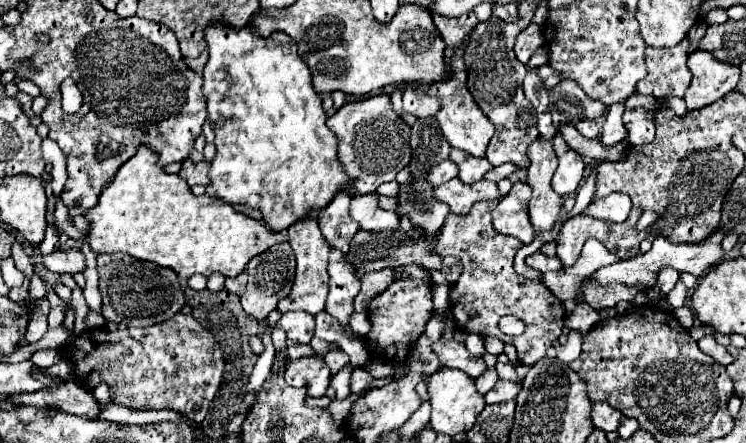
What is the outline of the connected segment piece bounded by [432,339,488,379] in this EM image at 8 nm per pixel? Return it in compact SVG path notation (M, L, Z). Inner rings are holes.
M440 339L438 343L432 345L432 349L436 351L442 367L460 369L460 371L468 373L468 377L472 377L472 379L478 379L488 369L488 365L484 363L482 357L472 355L462 343L456 343L454 339L450 339L450 341Z

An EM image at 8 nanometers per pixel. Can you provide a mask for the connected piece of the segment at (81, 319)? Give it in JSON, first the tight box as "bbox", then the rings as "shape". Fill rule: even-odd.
{"bbox":[70,287,88,335],"shape":[[[80,287],[72,289],[72,299],[70,299],[72,307],[74,307],[75,320],[74,320],[74,333],[80,335],[87,330],[86,315],[88,315],[88,305],[84,299],[84,293]]]}

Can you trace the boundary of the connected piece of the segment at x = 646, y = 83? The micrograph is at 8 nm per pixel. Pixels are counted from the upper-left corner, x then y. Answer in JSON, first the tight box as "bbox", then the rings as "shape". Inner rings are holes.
{"bbox":[638,39,690,97],"shape":[[[682,39],[676,47],[662,51],[648,47],[646,49],[646,67],[648,75],[638,83],[642,95],[654,97],[684,97],[686,87],[690,85],[690,71],[686,67],[688,59],[688,39]]]}

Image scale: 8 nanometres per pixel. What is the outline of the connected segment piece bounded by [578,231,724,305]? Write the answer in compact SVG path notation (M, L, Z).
M718 231L716 235L712 235L712 237L708 237L706 241L696 243L696 245L686 245L686 243L674 245L674 243L670 243L670 241L664 239L664 237L656 237L656 239L654 239L654 245L652 245L652 249L650 249L648 253L636 255L636 257L626 259L626 261L612 263L612 265L608 265L608 267L602 267L602 269L598 269L596 273L592 273L590 279L584 279L582 285L580 285L580 297L578 297L578 301L584 299L584 285L588 285L588 283L594 283L594 285L624 283L624 285L634 285L634 287L638 287L638 289L656 305L656 303L662 301L662 299L660 299L660 289L658 289L658 283L656 283L660 269L664 269L664 267L674 267L676 271L690 271L692 275L698 277L698 275L702 275L708 267L712 267L712 265L716 265L716 263L720 261L720 257L722 257L722 247L720 247L722 239L724 239L724 231Z

